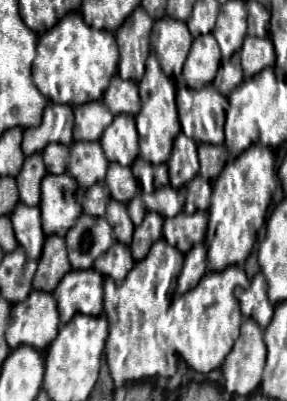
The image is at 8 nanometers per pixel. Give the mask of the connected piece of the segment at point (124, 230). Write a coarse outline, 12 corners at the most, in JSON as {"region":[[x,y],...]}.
{"region":[[119,200],[107,204],[105,220],[117,242],[131,244],[133,222]]}

